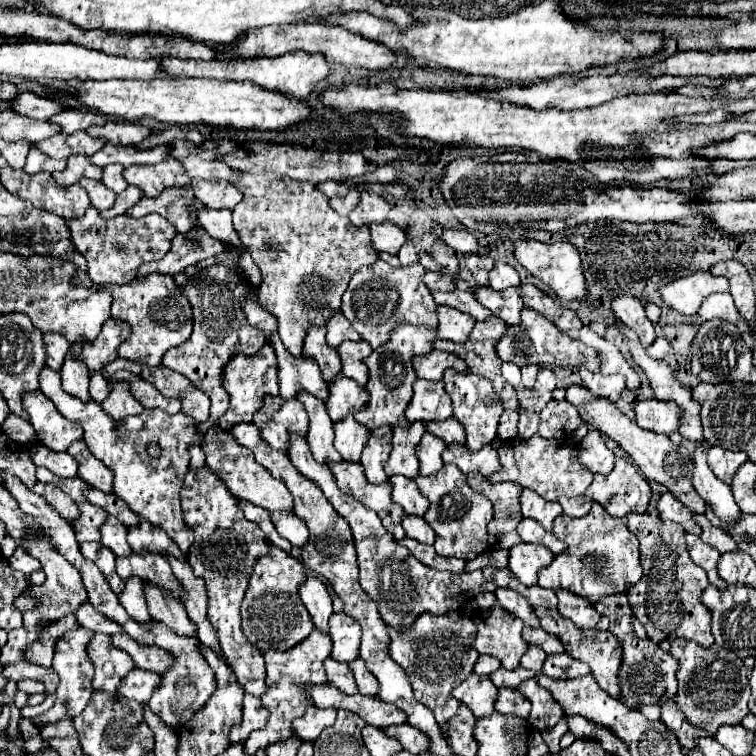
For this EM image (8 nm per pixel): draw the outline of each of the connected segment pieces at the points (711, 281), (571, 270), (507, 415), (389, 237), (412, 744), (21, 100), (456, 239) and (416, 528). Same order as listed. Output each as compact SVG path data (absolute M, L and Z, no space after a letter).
M703 271L675 279L673 283L661 285L659 289L663 301L673 311L679 311L683 315L695 315L699 311L701 301L715 291L729 291L727 279L713 277L711 273L703 273Z
M521 239L513 247L513 255L531 275L535 275L547 287L551 287L559 299L565 299L565 301L571 301L571 299L589 301L591 299L589 289L587 289L587 279L583 273L583 265L581 265L581 257L573 243L561 241L561 243L549 245L549 243L541 243L533 239Z
M505 411L499 419L499 439L509 443L509 441L517 441L519 437L519 429L517 429L517 421L519 421L519 413L517 411Z
M385 221L385 223L371 223L371 239L373 247L377 251L387 251L387 253L397 253L401 245L405 243L405 231L399 229L395 223Z
M403 723L403 725L393 725L393 727L383 727L385 733L389 737L395 737L405 751L409 753L423 753L429 747L429 739L425 733L421 733L419 729Z
M23 91L13 99L13 109L33 119L51 119L55 113L61 113L65 107L63 103L57 103L51 97L39 97L33 91Z
M445 229L441 239L453 247L455 253L477 253L479 249L479 243L477 243L477 237L473 233L469 233L467 229Z
M405 515L405 519L403 519L403 529L405 529L407 537L417 539L419 543L433 545L433 541L435 541L435 533L433 533L433 529L425 523L423 517L417 517L417 515Z

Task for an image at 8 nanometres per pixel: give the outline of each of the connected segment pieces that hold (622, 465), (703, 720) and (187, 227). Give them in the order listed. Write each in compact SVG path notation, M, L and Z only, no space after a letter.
M617 459L615 469L609 475L595 475L587 487L587 495L605 507L613 517L623 517L637 509L643 513L651 499L651 487L645 485L645 477L635 471L629 459Z
M687 639L671 641L669 653L679 661L677 671L679 689L675 701L691 725L705 729L709 735L715 735L721 725L741 723L741 719L749 713L747 701L751 695L749 689L751 669L745 667L745 663L735 653L717 645L701 647L699 643Z
M167 187L159 197L143 197L127 213L131 217L143 217L149 213L159 213L169 219L179 233L191 231L195 223L195 209L191 209L195 195L191 187Z

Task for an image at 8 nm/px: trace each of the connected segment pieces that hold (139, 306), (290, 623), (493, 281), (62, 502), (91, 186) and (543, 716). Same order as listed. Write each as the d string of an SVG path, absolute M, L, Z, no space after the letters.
M145 275L133 279L125 287L103 287L113 297L113 319L127 321L131 325L131 337L119 347L119 357L147 363L151 367L161 365L161 357L169 347L181 345L191 335L193 317L191 305L177 291L177 283L171 275Z
M269 543L269 555L261 555L261 559L257 559L253 565L253 575L241 605L241 629L249 643L253 643L259 651L287 651L311 633L313 621L309 619L309 611L297 593L303 581L305 567L299 563L299 559Z
M499 263L489 271L489 287L495 291L501 291L505 287L517 287L519 285L519 275L511 265Z
M37 483L31 491L37 493L37 495L41 495L43 499L47 499L47 503L49 503L61 517L65 517L67 521L73 521L73 519L79 515L77 505L73 503L73 499L69 499L59 487L55 487L55 485L51 485L51 483Z
M83 177L79 181L79 185L83 189L87 189L89 197L91 197L91 205L97 209L97 211L107 211L109 207L113 207L115 203L115 193L109 191L101 181L93 181L93 179L87 179Z
M529 679L529 681L521 683L519 691L533 703L531 715L527 719L527 725L533 731L545 731L549 727L555 727L557 721L563 717L563 711L559 707L559 703L553 699L553 695L549 691L539 687L535 683L535 679Z

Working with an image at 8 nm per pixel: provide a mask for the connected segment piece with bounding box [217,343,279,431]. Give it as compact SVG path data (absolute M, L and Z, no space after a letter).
M269 343L263 345L261 351L257 351L257 355L237 355L231 359L229 367L225 367L225 379L223 379L223 387L225 391L229 393L231 397L231 403L229 403L229 415L227 417L221 417L219 419L219 427L227 429L229 427L235 427L237 423L243 423L243 421L251 421L253 415L259 411L259 407L263 405L263 397L269 393L269 395L279 395L279 383L277 383L277 359L275 359L275 353L271 349Z

